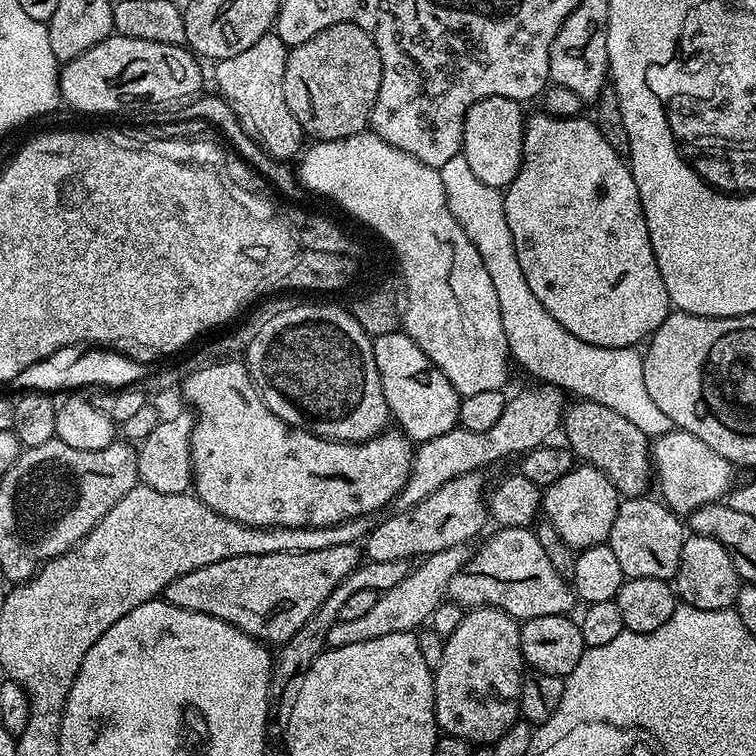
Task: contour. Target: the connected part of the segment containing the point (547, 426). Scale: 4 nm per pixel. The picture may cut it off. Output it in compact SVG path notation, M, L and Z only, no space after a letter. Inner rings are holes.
M540 384L536 387L538 388L526 390L516 396L511 395L497 425L488 430L470 431L457 426L438 438L423 441L415 449L412 473L408 476L406 486L396 497L395 507L400 510L412 508L454 477L481 471L498 460L514 454L520 456L543 445L554 430L561 427L566 410L566 396L563 389L553 385Z

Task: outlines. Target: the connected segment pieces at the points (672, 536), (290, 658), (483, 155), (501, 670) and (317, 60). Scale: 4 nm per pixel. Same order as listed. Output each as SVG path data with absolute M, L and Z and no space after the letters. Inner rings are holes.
M647 495L621 499L614 526L606 541L614 550L625 577L658 578L671 581L676 575L682 546L686 539L686 528L681 517L659 499L648 500ZM681 524L681 525L680 525Z
M368 560L355 568L330 592L330 598L326 598L326 602L322 602L322 606L318 606L318 610L312 615L310 622L306 622L306 626L302 626L302 630L298 630L298 634L294 634L286 643L279 645L272 666L273 685L288 684L292 679L293 683L301 675L302 666L312 664L320 656L321 652L325 651L327 631L340 620L342 602L346 602L346 598L350 598L351 595L359 590L374 589L377 592L383 592L386 589L392 589L398 582L408 576L409 571L410 564L407 560L395 560L394 562Z
M495 96L472 104L464 119L462 155L470 162L470 170L491 188L507 189L524 163L526 112L520 108L521 101Z
M490 607L465 611L458 628L444 641L442 666L434 670L437 729L443 735L469 740L474 746L495 744L520 716L520 682L525 668L520 652L520 624L515 619Z
M335 24L291 49L286 58L286 74L282 78L282 90L286 94L290 114L298 118L305 137L316 142L350 138L365 131L372 118L374 102L381 99L383 87L384 63L378 54L378 46L374 38L370 38L370 34L357 24Z

